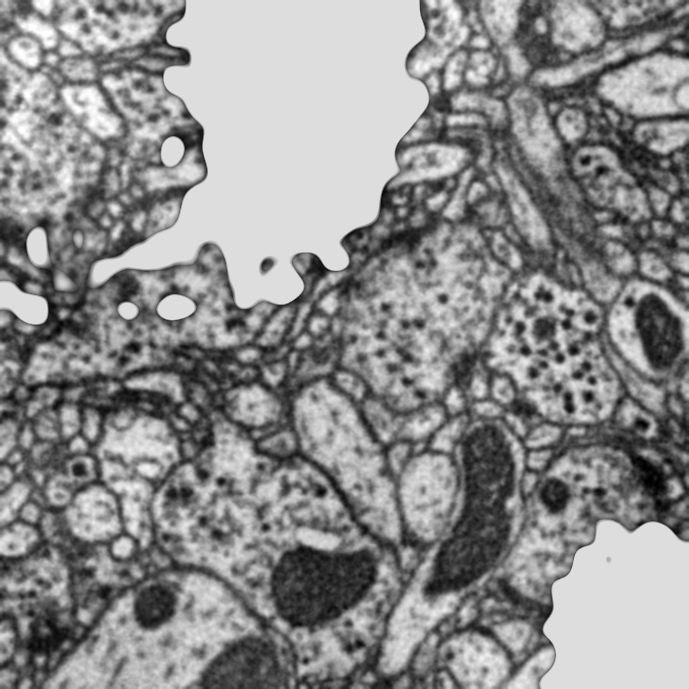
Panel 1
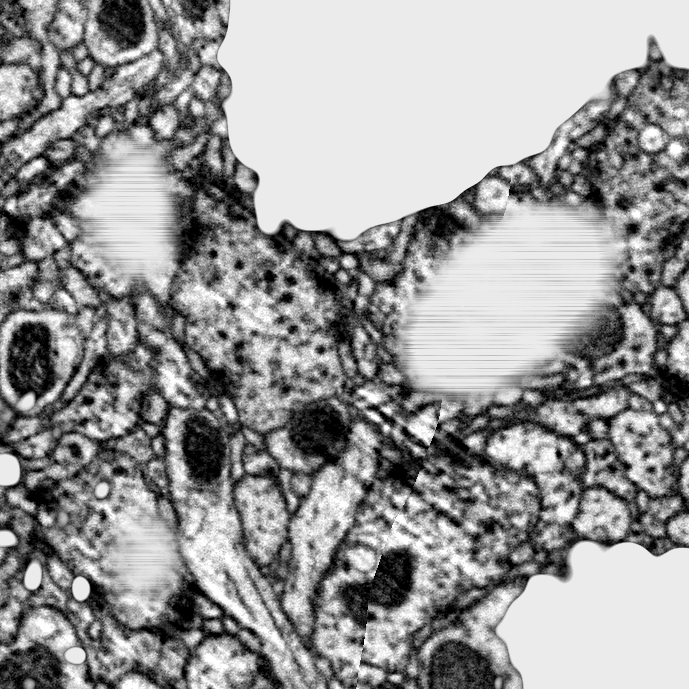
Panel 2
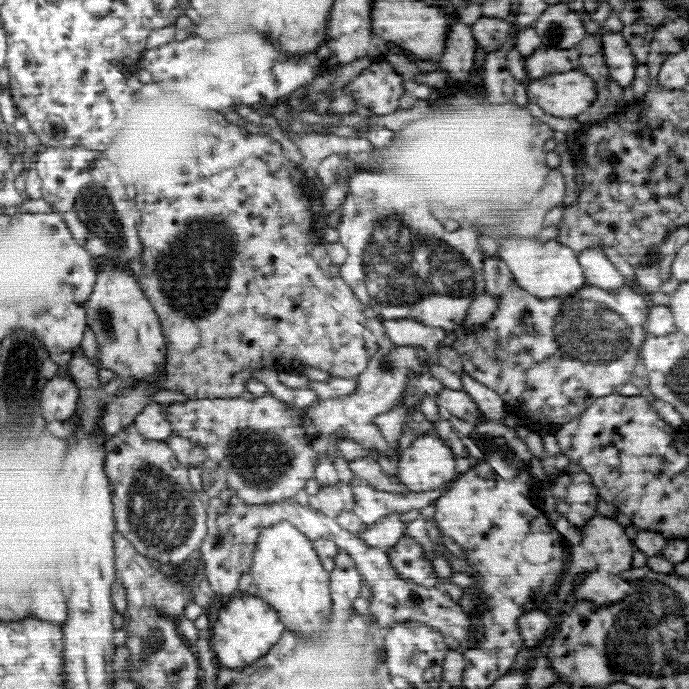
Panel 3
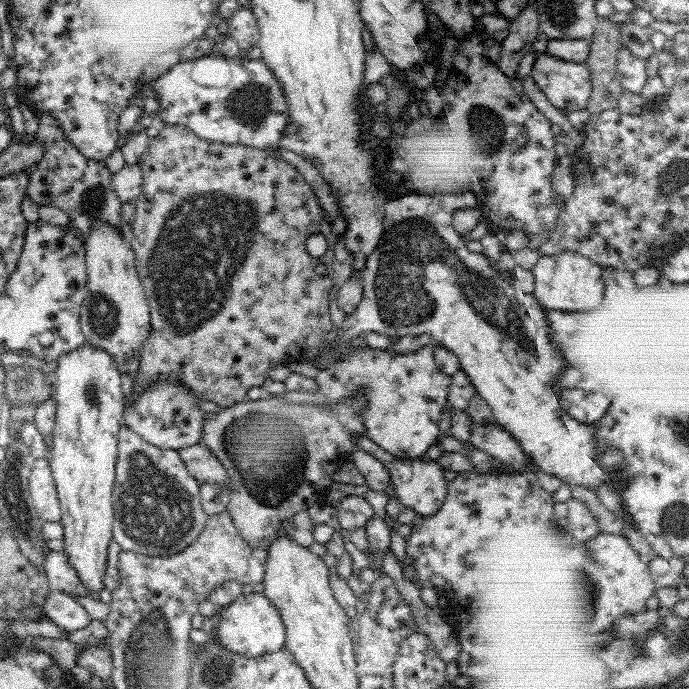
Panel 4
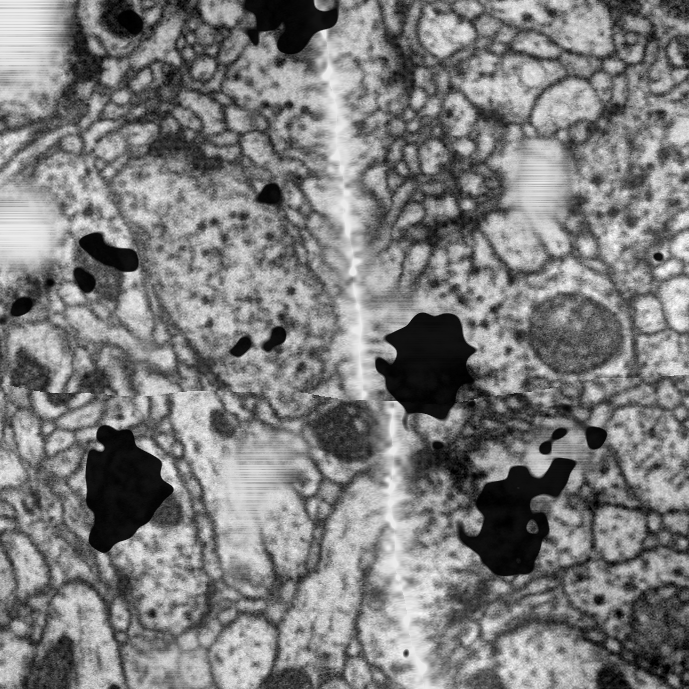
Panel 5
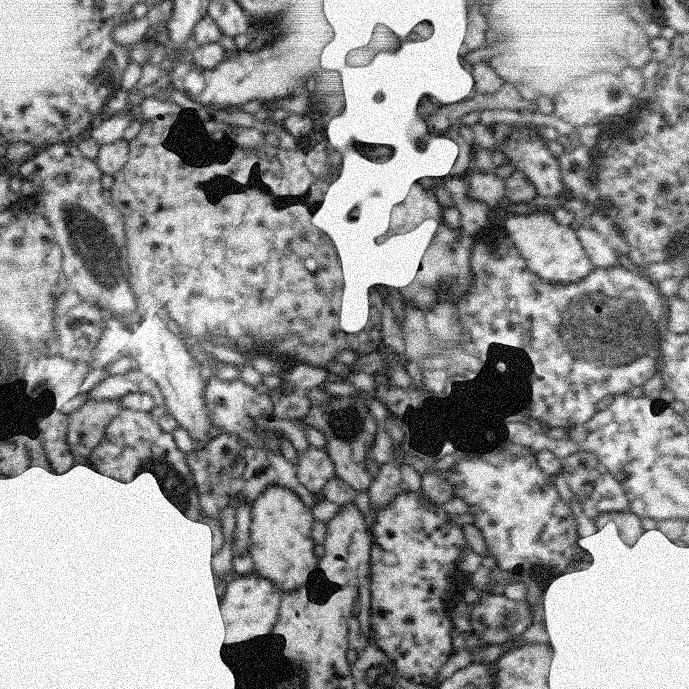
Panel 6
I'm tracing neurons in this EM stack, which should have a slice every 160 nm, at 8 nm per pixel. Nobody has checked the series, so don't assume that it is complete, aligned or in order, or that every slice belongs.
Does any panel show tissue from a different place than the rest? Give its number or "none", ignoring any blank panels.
none

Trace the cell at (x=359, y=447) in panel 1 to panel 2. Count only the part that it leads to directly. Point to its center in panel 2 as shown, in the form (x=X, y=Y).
(x=326, y=515)

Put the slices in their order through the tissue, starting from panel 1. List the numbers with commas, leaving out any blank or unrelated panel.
1, 2, 5, 6, 3, 4

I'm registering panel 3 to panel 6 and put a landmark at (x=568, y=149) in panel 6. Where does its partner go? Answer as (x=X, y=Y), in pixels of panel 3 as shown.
(x=549, y=149)

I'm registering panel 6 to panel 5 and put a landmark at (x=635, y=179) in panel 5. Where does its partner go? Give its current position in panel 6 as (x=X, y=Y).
(x=662, y=176)

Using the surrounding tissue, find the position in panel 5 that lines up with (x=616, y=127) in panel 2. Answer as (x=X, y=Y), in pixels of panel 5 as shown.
(x=596, y=132)

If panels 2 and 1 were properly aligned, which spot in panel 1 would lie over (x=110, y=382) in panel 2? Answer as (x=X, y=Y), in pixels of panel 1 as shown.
(x=575, y=370)

